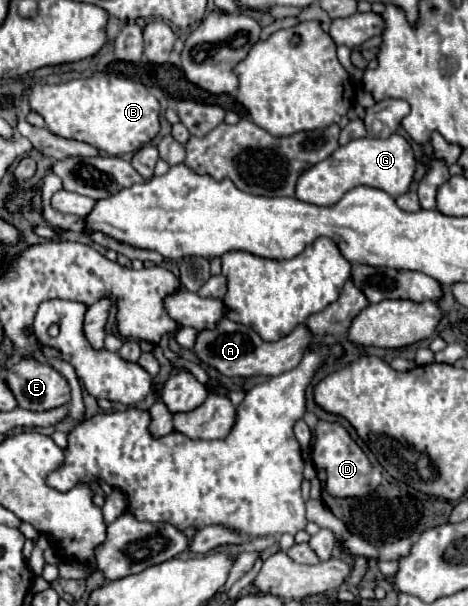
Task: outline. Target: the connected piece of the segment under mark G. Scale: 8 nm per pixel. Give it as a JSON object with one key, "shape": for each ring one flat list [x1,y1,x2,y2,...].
{"shape":[[391,134,389,138,359,138,335,150,327,160,315,164,307,172,303,172,297,180,295,196,303,202,311,202,317,206,333,206,339,198,355,188,355,186,371,186,387,192,397,198,409,190,413,174,417,170,417,162,409,142,401,134]]}

